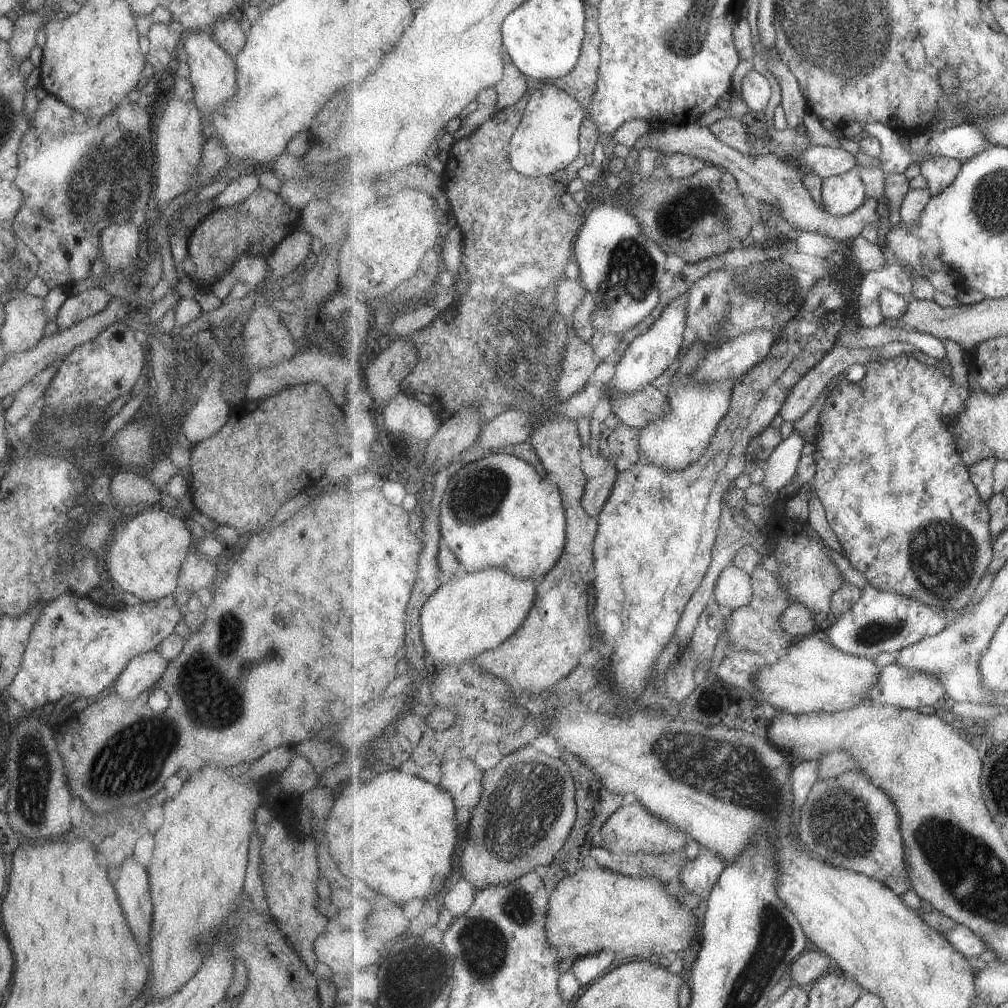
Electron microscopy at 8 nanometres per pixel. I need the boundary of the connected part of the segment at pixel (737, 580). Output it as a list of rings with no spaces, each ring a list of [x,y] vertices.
[[[729,565],[719,577],[715,600],[727,612],[747,606],[753,600],[753,595],[752,575],[741,568]]]

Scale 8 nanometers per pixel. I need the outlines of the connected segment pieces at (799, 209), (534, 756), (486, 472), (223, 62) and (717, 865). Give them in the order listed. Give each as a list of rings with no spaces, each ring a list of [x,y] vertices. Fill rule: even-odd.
[[[696,124],[654,126],[641,135],[635,142],[635,149],[652,148],[664,156],[683,153],[699,157],[707,164],[722,166],[732,172],[738,180],[738,194],[751,196],[757,200],[762,207],[782,213],[784,220],[797,231],[811,231],[830,236],[840,242],[853,240],[861,235],[864,228],[875,224],[881,226],[881,214],[877,212],[879,202],[873,197],[866,201],[854,212],[842,217],[831,214],[824,209],[815,199],[811,198],[807,186],[803,184],[803,170],[796,163],[793,156],[784,156],[779,152],[770,152],[768,155],[753,157],[743,154],[730,146],[724,145],[711,132],[710,127],[700,127]]]
[[[529,744],[509,753],[499,764],[486,773],[474,761],[461,759],[443,761],[442,779],[439,785],[447,789],[456,800],[456,807],[471,811],[466,843],[462,850],[461,867],[479,892],[489,885],[506,885],[517,880],[529,871],[541,870],[550,865],[567,844],[567,839],[577,820],[577,802],[575,802],[575,780],[567,762],[553,758],[545,752],[537,752]]]
[[[489,452],[483,459],[463,465],[451,478],[449,478],[449,488],[446,488],[441,501],[441,534],[442,538],[449,545],[453,554],[460,560],[462,569],[465,572],[476,573],[487,567],[502,568],[504,571],[519,577],[520,579],[529,579],[536,581],[538,585],[551,571],[557,563],[560,562],[568,546],[568,516],[564,505],[564,498],[558,492],[557,486],[548,478],[543,478],[539,471],[526,460],[516,457],[515,455],[502,454],[499,452]]]
[[[191,31],[183,38],[183,50],[187,54],[188,81],[191,84],[193,104],[200,112],[200,116],[209,118],[217,107],[235,96],[236,64],[234,58],[227,54],[211,35],[211,31]]]
[[[702,847],[700,855],[690,860],[683,868],[680,879],[684,887],[696,895],[712,891],[724,874],[727,862],[710,848]]]

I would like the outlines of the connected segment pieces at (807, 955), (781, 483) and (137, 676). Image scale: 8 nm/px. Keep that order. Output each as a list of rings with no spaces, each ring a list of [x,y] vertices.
[[[805,950],[792,964],[788,980],[792,984],[803,987],[809,982],[815,982],[819,977],[835,968],[835,960],[827,953]]]
[[[793,430],[792,434],[785,439],[776,449],[769,452],[769,458],[765,460],[765,476],[761,484],[773,494],[783,493],[783,488],[789,486],[797,474],[799,461],[803,447],[807,444],[804,434],[799,430]]]
[[[157,651],[134,656],[119,673],[110,690],[131,700],[148,688],[165,672],[168,660]]]

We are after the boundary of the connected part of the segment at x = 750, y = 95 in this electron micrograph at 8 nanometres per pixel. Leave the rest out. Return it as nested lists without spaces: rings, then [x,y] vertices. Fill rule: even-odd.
[[[759,66],[754,67],[744,76],[741,90],[749,111],[755,114],[762,113],[767,108],[769,100],[773,98],[771,82],[763,75],[763,70]]]

